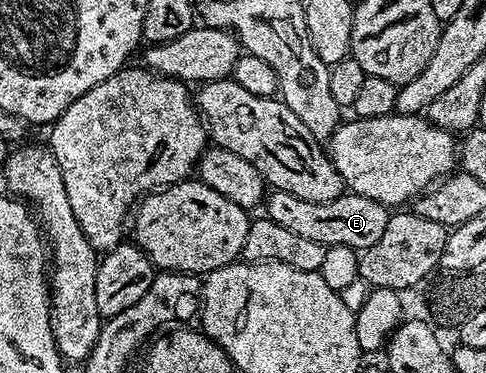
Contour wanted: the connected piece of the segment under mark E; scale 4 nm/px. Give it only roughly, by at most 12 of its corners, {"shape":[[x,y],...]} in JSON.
{"shape":[[277,189],[274,223],[357,251],[386,231],[389,206],[346,191],[307,201]]}

